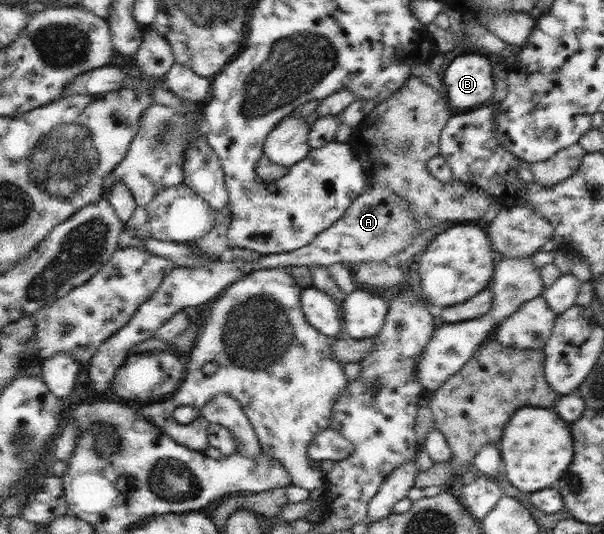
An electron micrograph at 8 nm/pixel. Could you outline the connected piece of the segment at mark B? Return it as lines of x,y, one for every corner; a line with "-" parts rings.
486,53
485,56
479,56
479,54
459,56
459,58
454,58
451,61
442,78
451,108
475,108
487,103
487,100
491,102
495,81
492,68
493,61
494,58

